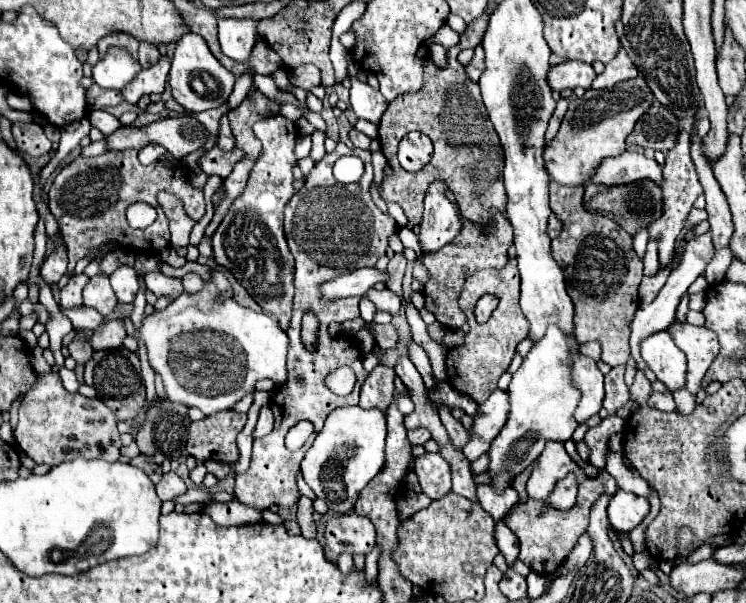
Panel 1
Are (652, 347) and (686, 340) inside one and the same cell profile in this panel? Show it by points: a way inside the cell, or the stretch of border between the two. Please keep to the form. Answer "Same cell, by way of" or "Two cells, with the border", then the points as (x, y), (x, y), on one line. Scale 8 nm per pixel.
Two cells, with the border (668, 330), (678, 349), (681, 349), (687, 357), (685, 388)

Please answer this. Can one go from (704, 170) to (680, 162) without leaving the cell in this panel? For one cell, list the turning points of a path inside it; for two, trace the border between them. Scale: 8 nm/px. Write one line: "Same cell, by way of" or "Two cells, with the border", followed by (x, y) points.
Two cells, with the border (693, 139), (691, 142), (691, 158), (694, 162), (700, 183), (703, 187), (703, 194)

